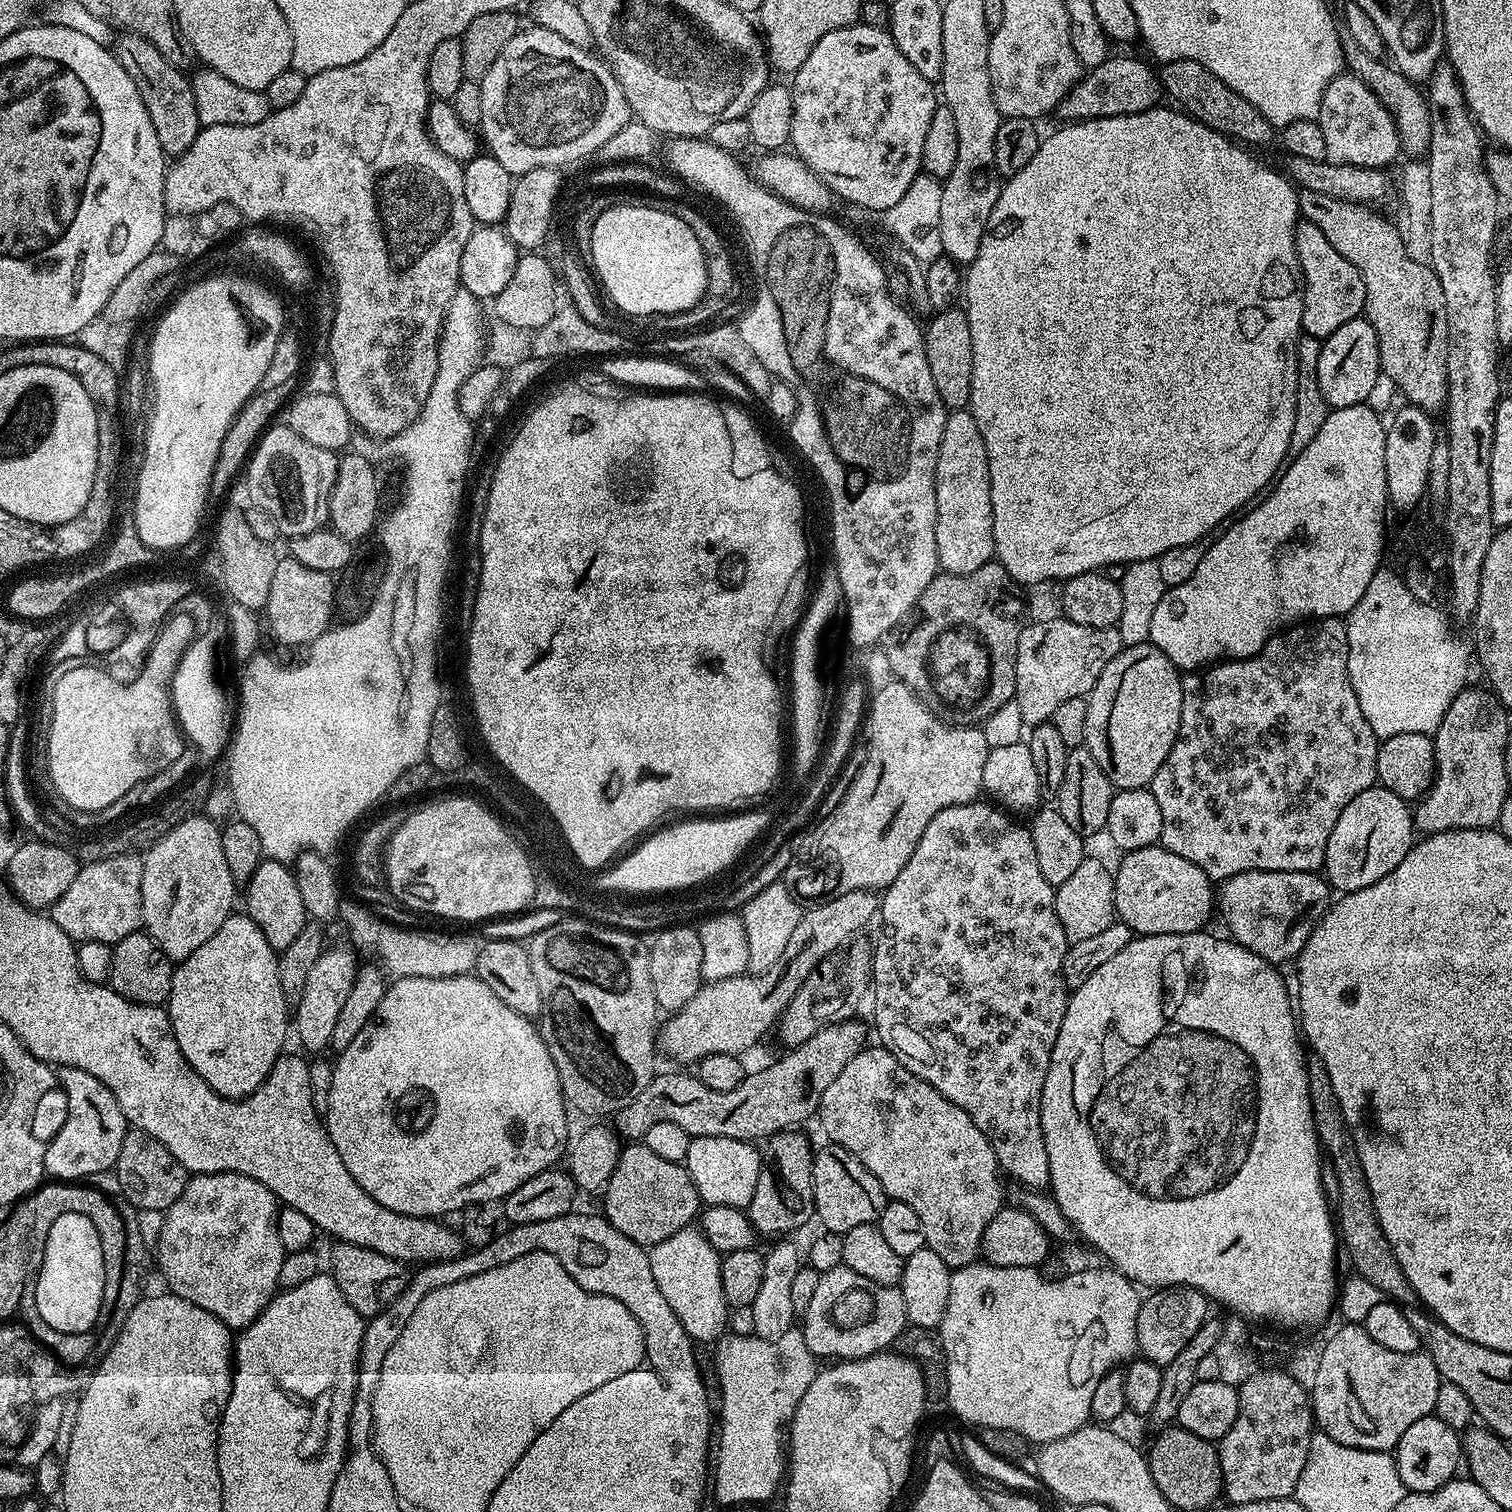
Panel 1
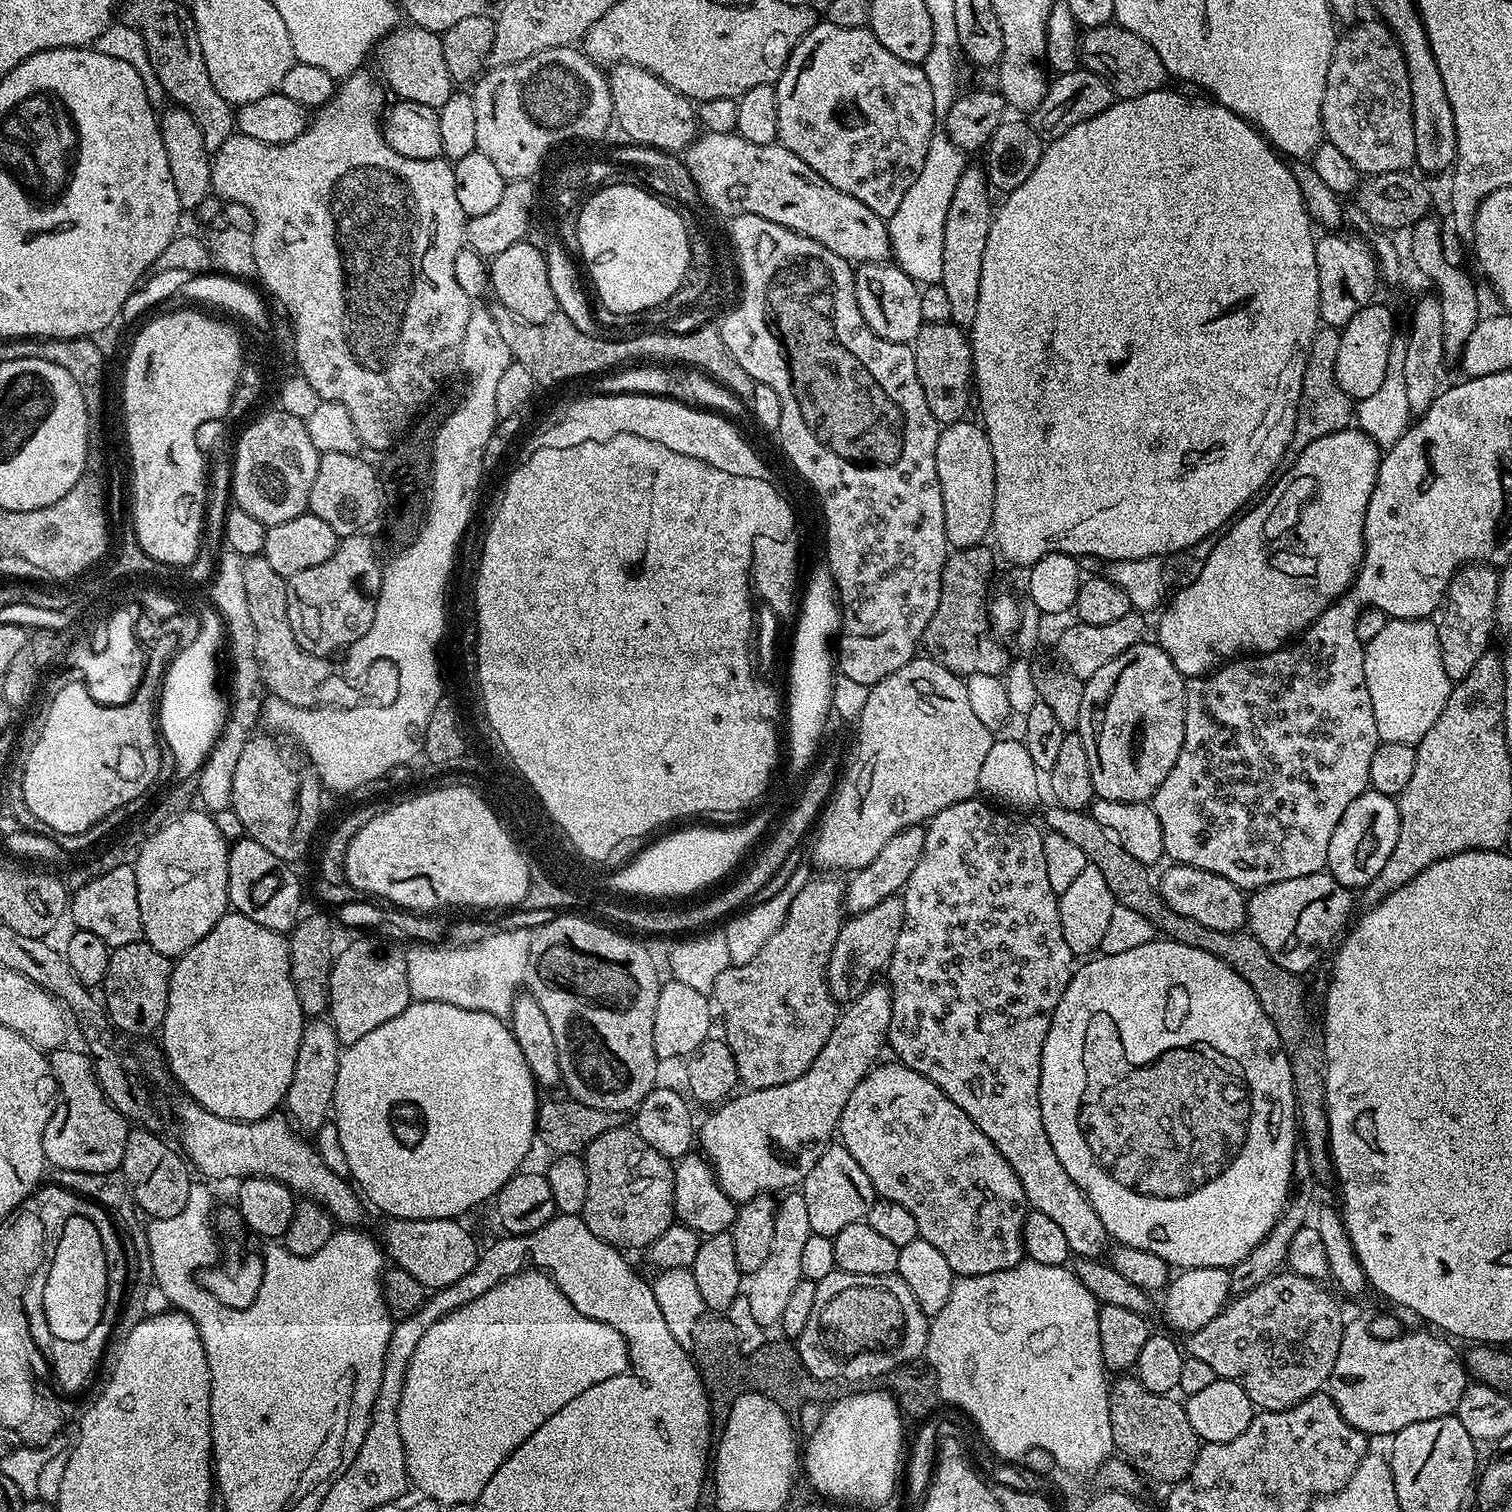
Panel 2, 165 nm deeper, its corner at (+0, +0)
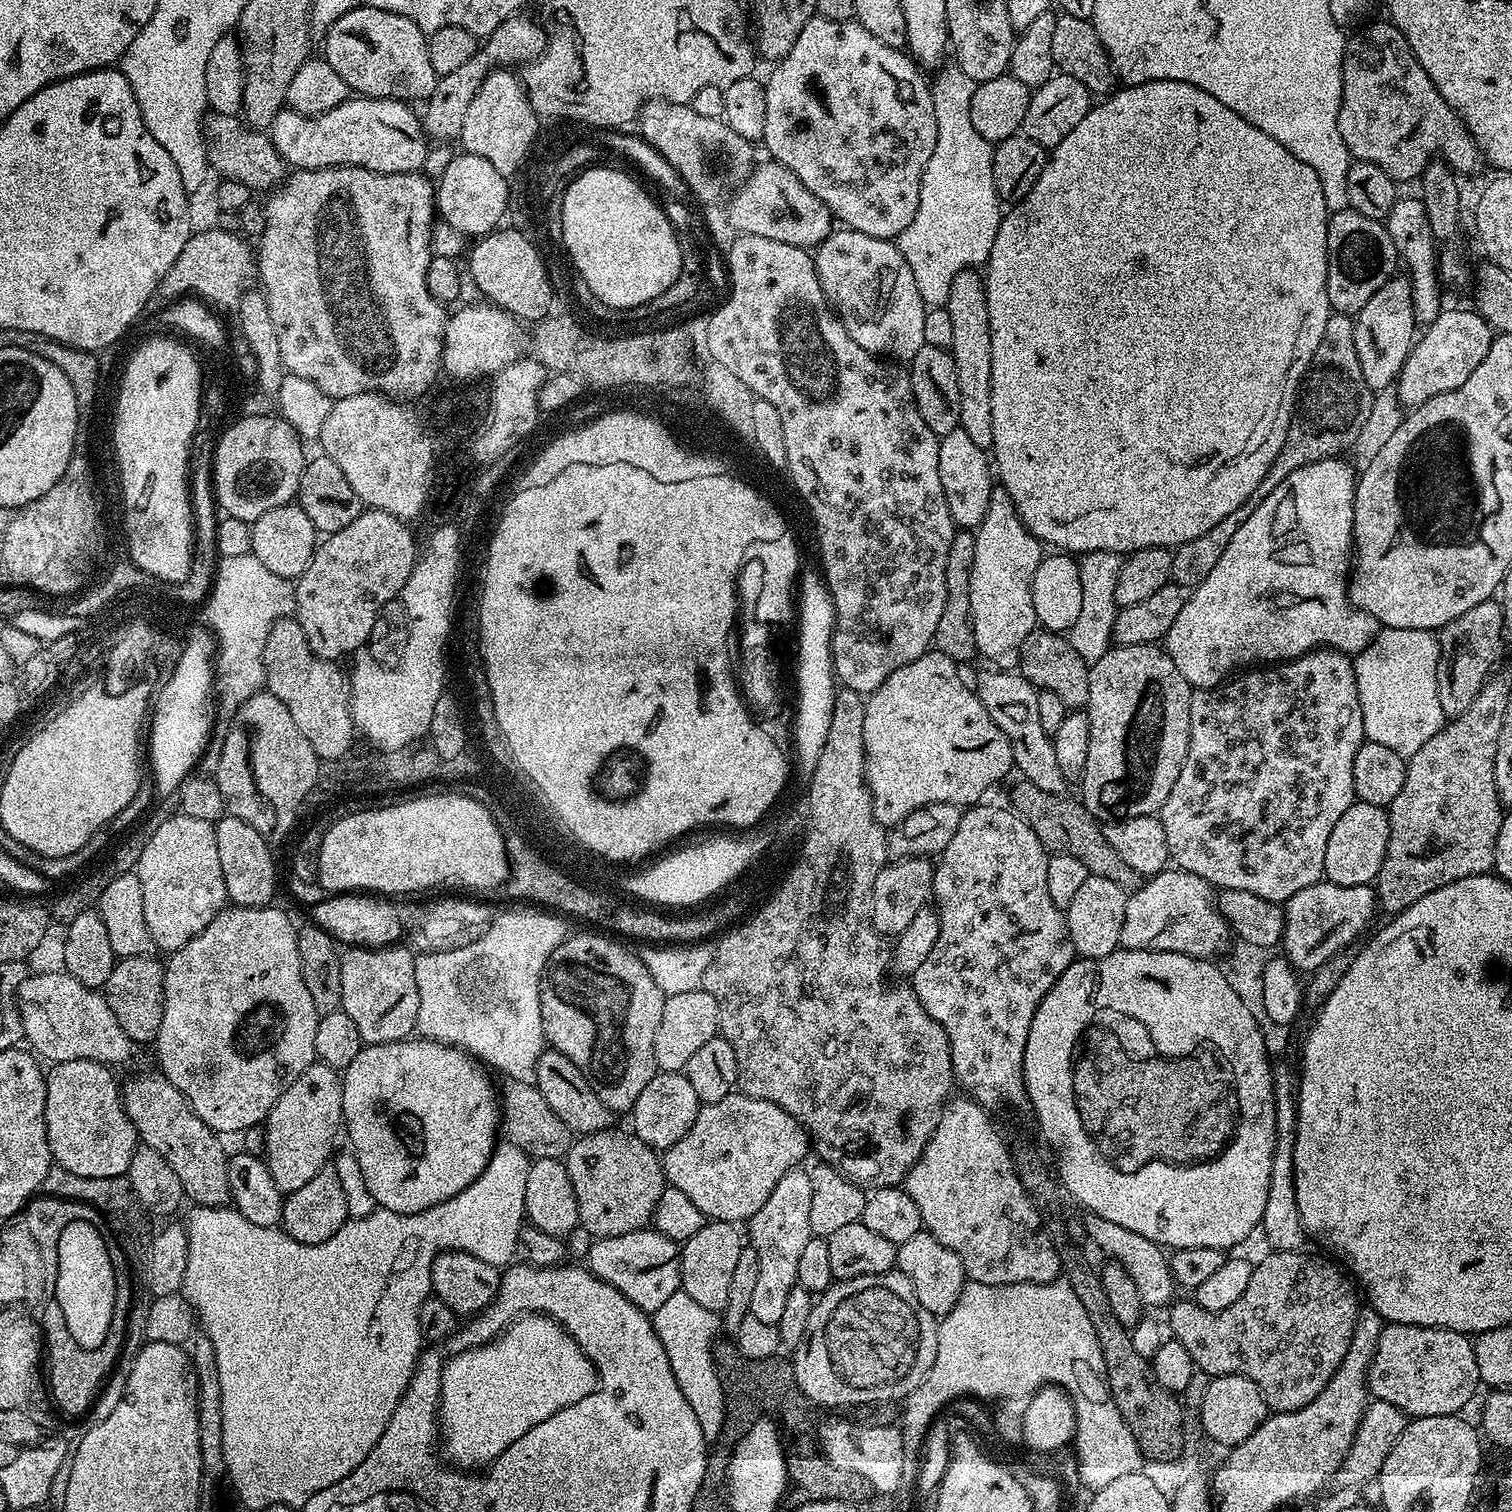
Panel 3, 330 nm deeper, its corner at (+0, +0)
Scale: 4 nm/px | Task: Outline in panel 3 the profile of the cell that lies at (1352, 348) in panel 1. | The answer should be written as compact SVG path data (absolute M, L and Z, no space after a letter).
M1393 275L1380 287L1378 294L1374 294L1374 298L1362 306L1354 319L1354 350L1358 352L1362 378L1366 378L1369 388L1373 390L1393 387L1406 358L1412 352L1414 337L1418 332L1414 303L1411 301L1411 282L1407 275Z

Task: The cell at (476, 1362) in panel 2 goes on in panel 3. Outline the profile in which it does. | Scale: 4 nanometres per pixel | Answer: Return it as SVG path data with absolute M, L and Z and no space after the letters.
M525 1314L520 1319L515 1320L509 1328L505 1328L495 1340L489 1340L486 1344L465 1347L465 1352L460 1352L457 1356L448 1356L444 1369L442 1370L442 1382L440 1383L440 1411L438 1413L438 1440L442 1445L442 1456L449 1465L460 1470L480 1470L498 1459L522 1434L534 1430L538 1422L546 1422L558 1410L566 1410L566 1406L574 1406L574 1402L582 1402L590 1393L595 1392L598 1387L598 1373L596 1365L592 1359L584 1353L578 1346L578 1342L572 1337L563 1324L556 1323L551 1316L539 1314Z

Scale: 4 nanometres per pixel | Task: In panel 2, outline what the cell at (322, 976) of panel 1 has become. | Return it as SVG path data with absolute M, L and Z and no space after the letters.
M312 1018L305 1023L302 1042L298 1046L298 1062L294 1062L294 1078L290 1082L290 1090L286 1097L287 1115L297 1129L315 1134L330 1120L341 1051L338 1034L327 1019Z

